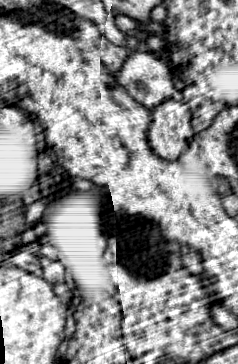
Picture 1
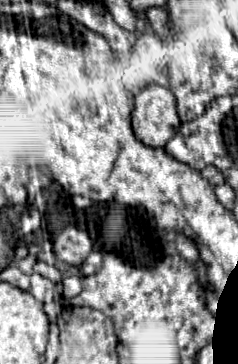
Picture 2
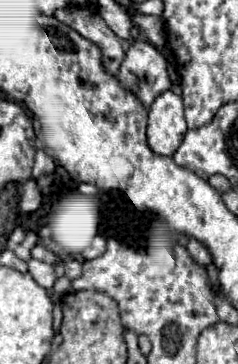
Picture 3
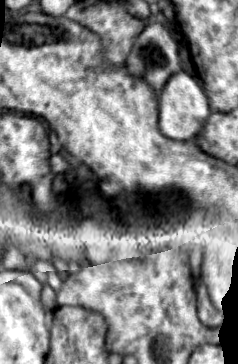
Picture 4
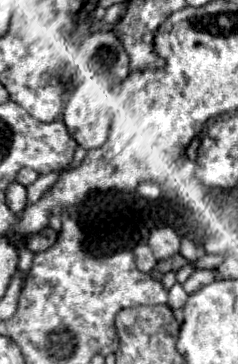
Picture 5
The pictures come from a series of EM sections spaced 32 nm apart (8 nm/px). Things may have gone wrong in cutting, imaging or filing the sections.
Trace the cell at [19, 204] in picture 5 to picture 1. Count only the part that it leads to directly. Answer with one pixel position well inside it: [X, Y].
[231, 205]

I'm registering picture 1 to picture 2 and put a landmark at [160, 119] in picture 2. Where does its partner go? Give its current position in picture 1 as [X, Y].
[173, 132]

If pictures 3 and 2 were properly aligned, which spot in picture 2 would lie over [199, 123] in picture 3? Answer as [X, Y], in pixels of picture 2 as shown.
[192, 115]

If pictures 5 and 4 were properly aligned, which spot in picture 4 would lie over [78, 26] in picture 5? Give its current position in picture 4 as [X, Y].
[172, 18]

